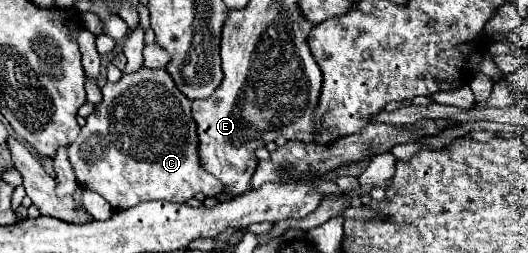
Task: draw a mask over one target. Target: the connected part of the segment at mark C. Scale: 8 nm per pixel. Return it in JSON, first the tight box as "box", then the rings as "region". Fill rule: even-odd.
{"box":[68,67,222,211],"region":[[[142,67],[136,73],[122,75],[118,83],[106,83],[102,87],[102,95],[102,103],[86,117],[86,125],[82,127],[78,139],[68,145],[68,159],[80,187],[102,195],[116,211],[130,209],[140,201],[160,199],[186,203],[196,193],[204,193],[206,197],[222,193],[220,181],[200,169],[200,159],[196,157],[196,123],[190,113],[190,101],[176,89],[166,69]]]}

